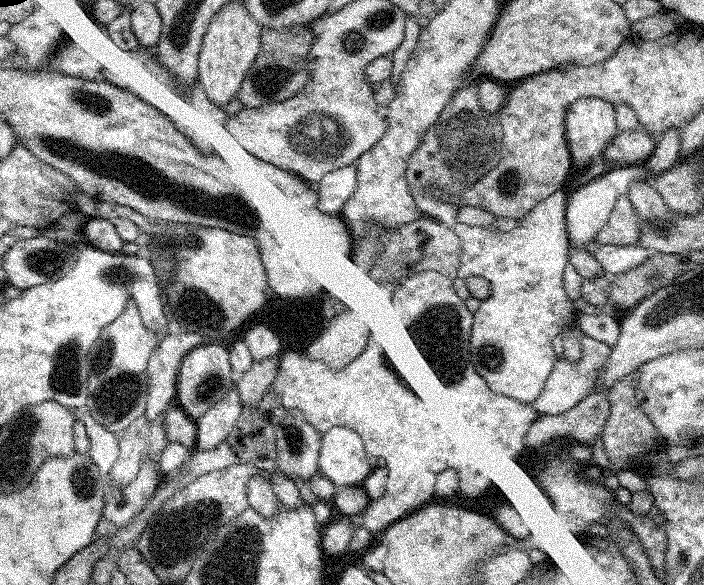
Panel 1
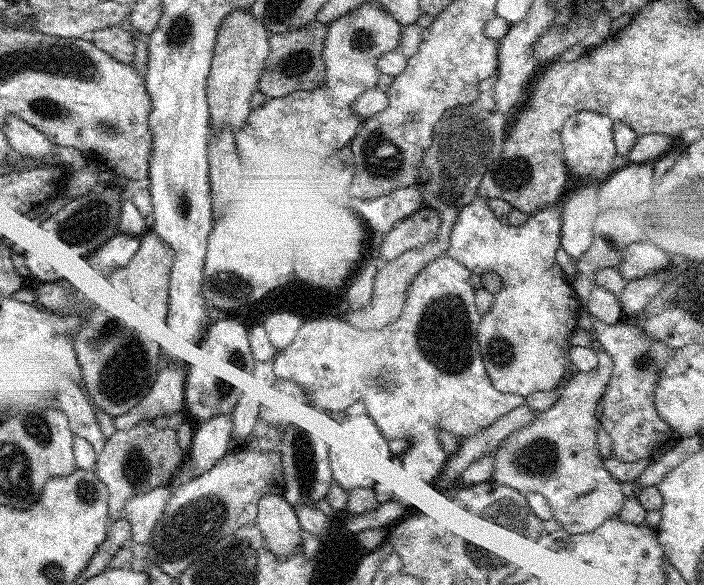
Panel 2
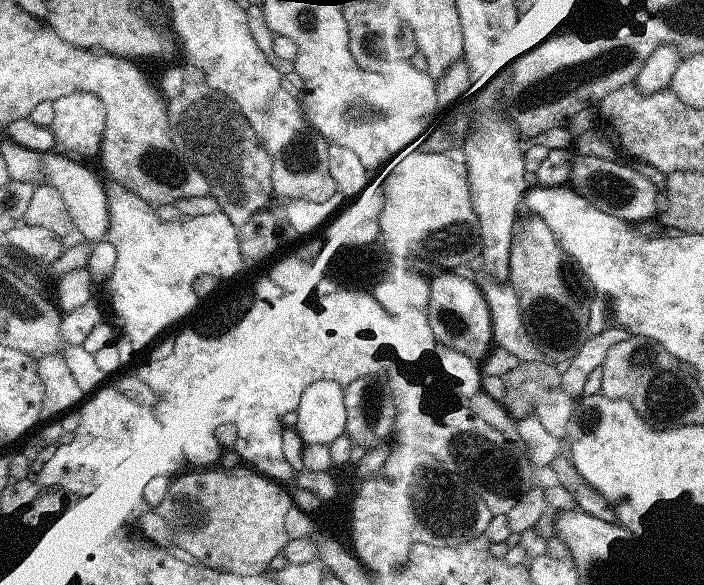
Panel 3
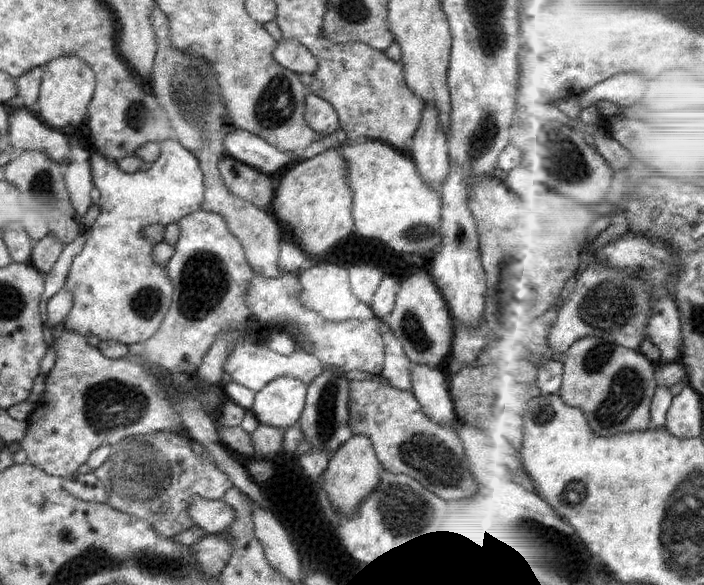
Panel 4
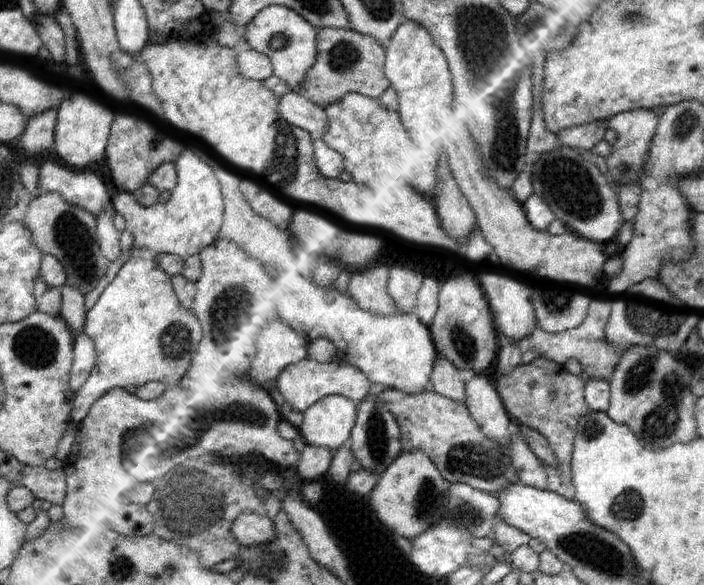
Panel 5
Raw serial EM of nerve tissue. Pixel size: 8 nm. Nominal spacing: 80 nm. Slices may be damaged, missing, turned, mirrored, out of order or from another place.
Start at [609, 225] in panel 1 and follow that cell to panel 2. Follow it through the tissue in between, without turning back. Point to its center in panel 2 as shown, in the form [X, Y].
[613, 230]

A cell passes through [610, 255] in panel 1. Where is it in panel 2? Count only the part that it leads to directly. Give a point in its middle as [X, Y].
[640, 260]

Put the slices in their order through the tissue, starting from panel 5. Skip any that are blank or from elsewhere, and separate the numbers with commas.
5, 4, 2, 3, 1

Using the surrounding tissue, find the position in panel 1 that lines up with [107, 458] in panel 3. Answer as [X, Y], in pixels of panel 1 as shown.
[562, 496]

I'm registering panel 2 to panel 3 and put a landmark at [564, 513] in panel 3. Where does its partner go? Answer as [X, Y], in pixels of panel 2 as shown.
[110, 580]

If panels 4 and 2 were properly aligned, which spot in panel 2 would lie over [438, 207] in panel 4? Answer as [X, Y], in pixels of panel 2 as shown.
[212, 256]

